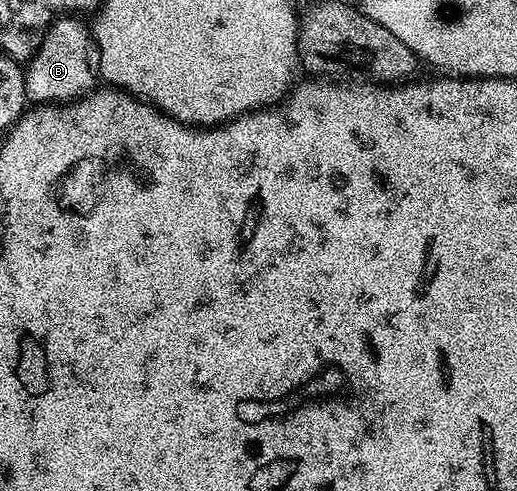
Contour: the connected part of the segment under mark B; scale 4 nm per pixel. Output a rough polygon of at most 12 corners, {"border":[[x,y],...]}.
{"border":[[60,16],[26,63],[27,101],[96,89],[99,49],[82,17]]}

